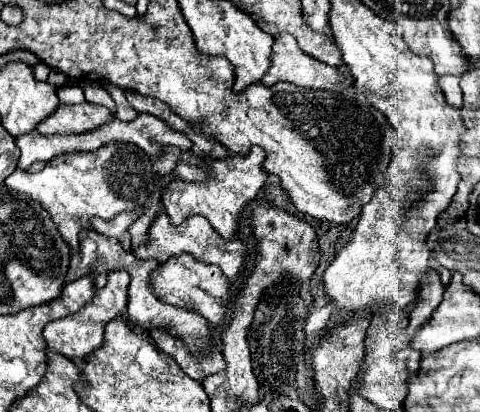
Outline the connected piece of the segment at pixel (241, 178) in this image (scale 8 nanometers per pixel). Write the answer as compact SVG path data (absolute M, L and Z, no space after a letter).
M256 146L246 156L234 154L234 156L228 156L226 160L214 160L210 164L212 178L206 184L184 184L184 182L172 184L162 194L162 204L166 208L166 214L170 216L170 222L182 224L186 218L200 214L210 222L210 226L224 240L236 240L240 214L246 208L246 202L256 200L258 192L264 188L264 184L268 180L268 174L262 168L264 158L266 158L266 152Z

